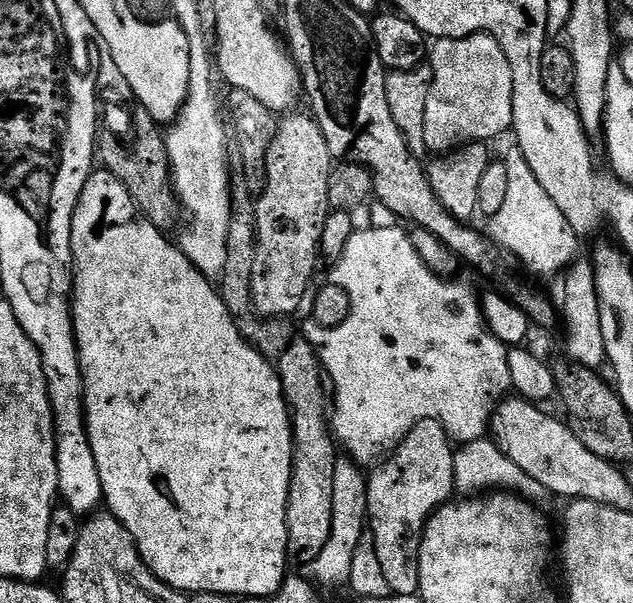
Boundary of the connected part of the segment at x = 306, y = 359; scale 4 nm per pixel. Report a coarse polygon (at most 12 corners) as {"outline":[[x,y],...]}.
{"outline":[[315,348],[277,361],[294,458],[288,549],[320,550],[334,520],[339,448]]}

